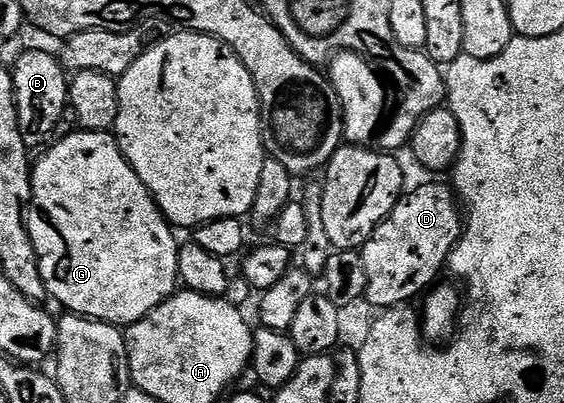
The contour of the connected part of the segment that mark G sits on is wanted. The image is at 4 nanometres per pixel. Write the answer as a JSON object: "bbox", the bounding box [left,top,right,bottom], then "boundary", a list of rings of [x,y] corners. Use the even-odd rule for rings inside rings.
{"bbox":[25,129,179,328],"boundary":[[[74,129],[56,142],[38,163],[36,160],[32,164],[25,211],[25,228],[37,254],[48,298],[62,303],[66,312],[128,328],[178,290],[179,239],[173,236],[174,228],[157,208],[153,195],[139,181],[110,132]]]}

